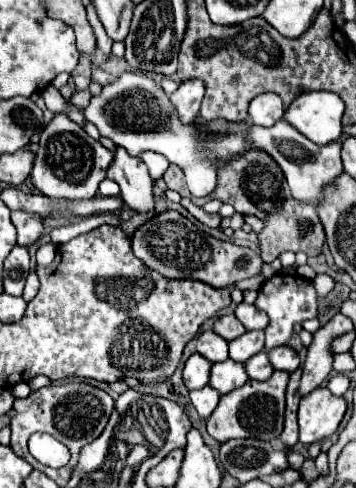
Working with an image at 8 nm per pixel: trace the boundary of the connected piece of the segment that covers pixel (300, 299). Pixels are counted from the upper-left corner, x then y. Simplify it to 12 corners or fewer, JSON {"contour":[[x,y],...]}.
{"contour":[[275,274],[255,306],[269,316],[265,352],[317,316],[313,282]]}

